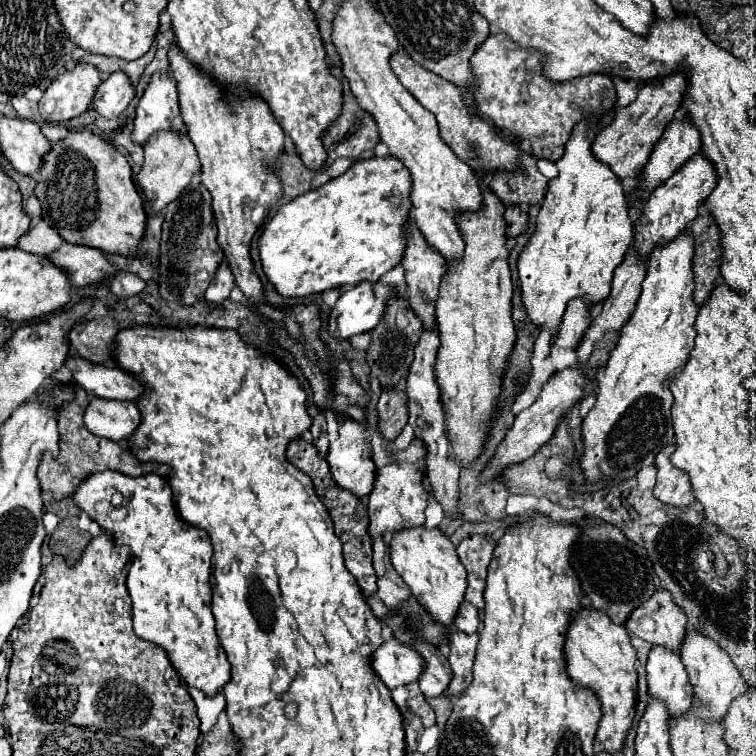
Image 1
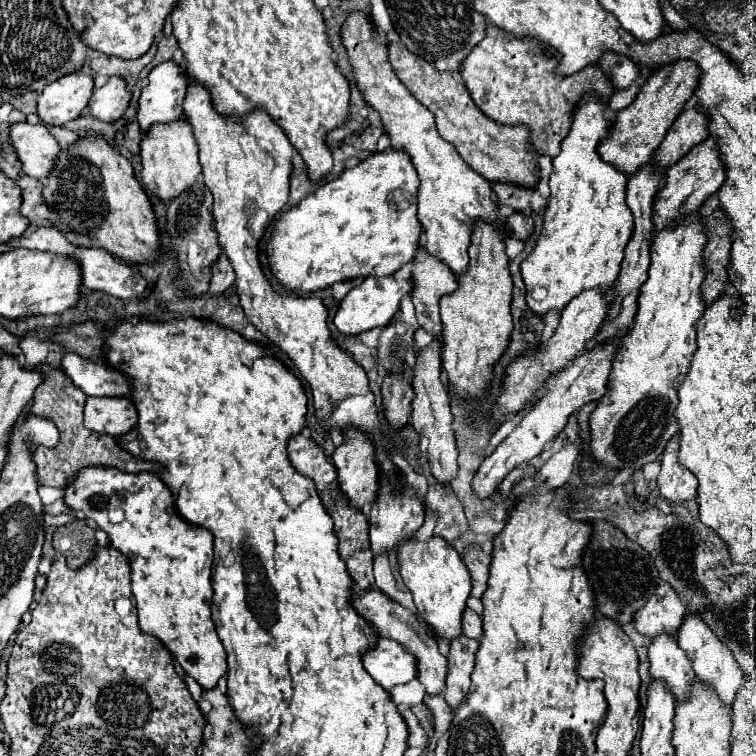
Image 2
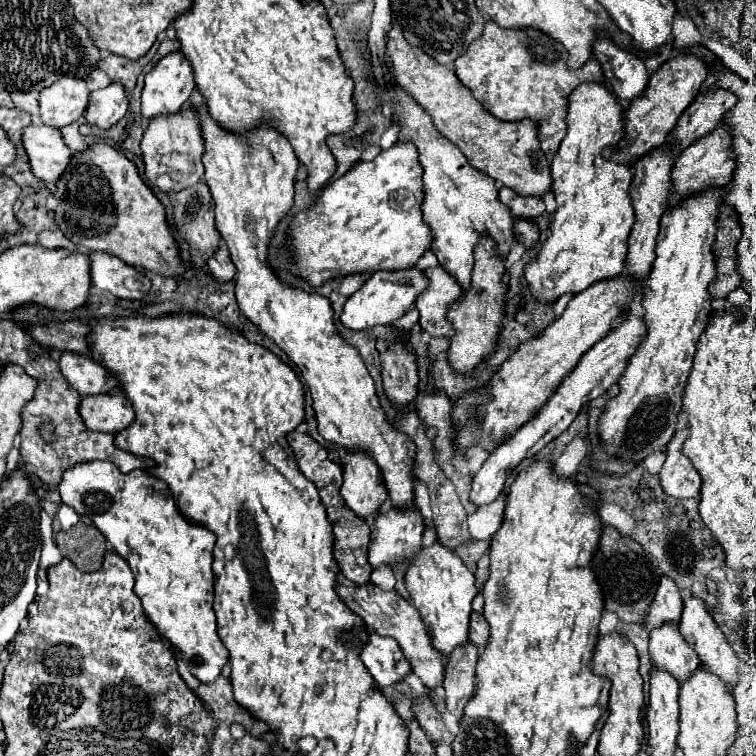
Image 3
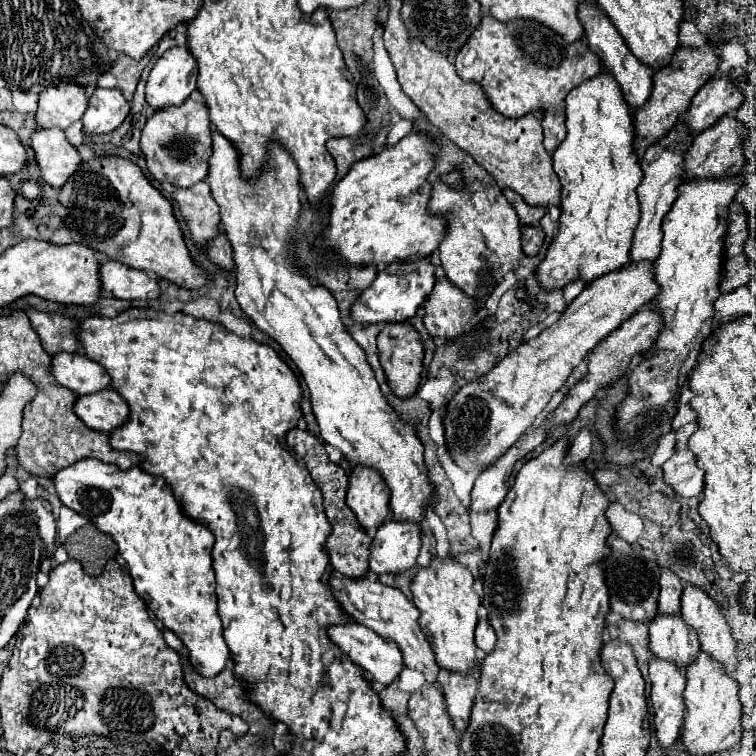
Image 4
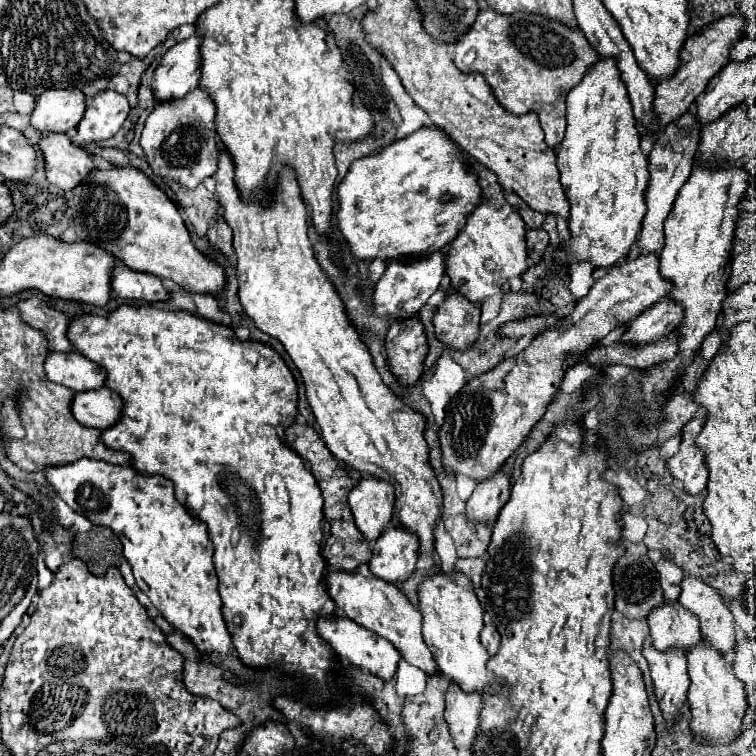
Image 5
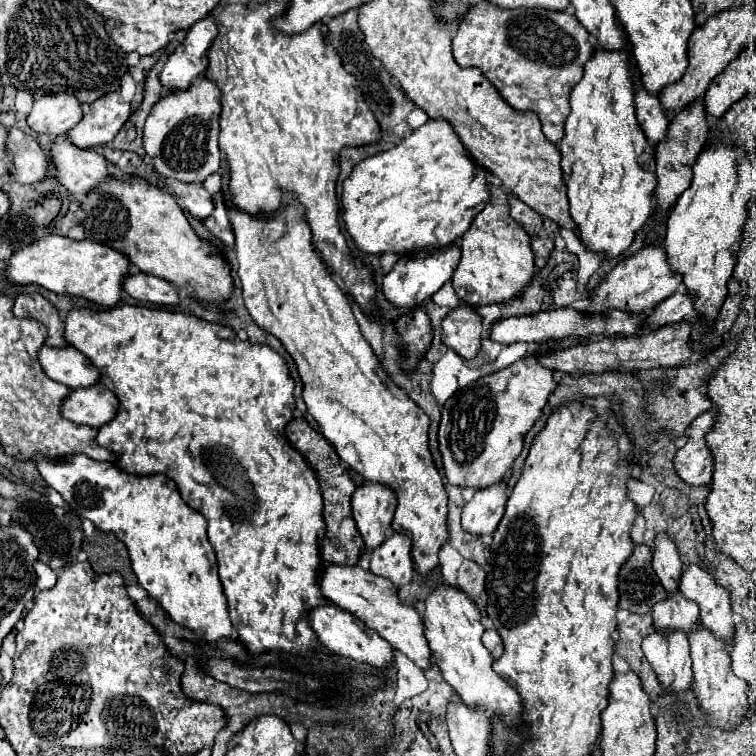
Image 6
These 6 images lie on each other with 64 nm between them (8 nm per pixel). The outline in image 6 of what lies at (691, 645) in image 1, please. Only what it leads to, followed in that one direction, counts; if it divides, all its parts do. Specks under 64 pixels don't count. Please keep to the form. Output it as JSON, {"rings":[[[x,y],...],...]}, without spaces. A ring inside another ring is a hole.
{"rings":[[[688,564],[680,578],[680,592],[700,606],[700,622],[730,642],[734,634],[730,592],[698,564]]]}

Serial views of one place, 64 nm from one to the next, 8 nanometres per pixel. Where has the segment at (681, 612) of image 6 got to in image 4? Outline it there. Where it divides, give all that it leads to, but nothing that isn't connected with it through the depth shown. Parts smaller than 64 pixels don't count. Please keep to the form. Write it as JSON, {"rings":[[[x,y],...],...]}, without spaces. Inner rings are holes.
{"rings":[[[658,614],[650,622],[650,650],[664,660],[688,666],[700,652],[698,634],[690,628],[682,614]]]}

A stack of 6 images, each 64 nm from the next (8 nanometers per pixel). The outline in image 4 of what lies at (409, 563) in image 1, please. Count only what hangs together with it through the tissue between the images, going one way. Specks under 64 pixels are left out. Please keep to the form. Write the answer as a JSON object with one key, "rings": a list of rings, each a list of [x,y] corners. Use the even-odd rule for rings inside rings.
{"rings":[[[432,558],[430,566],[422,568],[412,578],[412,594],[414,594],[414,604],[422,614],[420,628],[436,654],[438,666],[448,672],[458,672],[462,676],[474,676],[478,680],[482,660],[476,656],[476,650],[480,648],[484,654],[490,654],[492,648],[496,646],[496,632],[490,626],[488,618],[480,618],[478,624],[480,598],[472,590],[472,584],[474,578],[462,564],[454,562],[452,558],[448,560]]]}

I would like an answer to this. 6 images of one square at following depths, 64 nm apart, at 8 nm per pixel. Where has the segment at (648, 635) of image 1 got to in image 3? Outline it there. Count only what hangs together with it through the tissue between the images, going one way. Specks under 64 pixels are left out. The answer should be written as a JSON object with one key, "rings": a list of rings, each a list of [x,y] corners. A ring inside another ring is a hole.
{"rings":[[[662,576],[658,592],[652,600],[652,608],[648,608],[648,616],[644,624],[648,630],[664,624],[664,622],[680,622],[682,614],[682,596],[680,588],[670,576]]]}

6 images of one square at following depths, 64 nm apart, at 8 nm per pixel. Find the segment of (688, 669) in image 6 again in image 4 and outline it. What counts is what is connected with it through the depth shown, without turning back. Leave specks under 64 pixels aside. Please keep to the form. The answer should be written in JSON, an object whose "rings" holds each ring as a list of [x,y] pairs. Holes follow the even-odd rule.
{"rings":[[[654,654],[648,660],[650,664],[650,700],[654,708],[654,726],[656,736],[662,748],[666,750],[676,742],[680,736],[682,726],[682,714],[684,714],[684,688],[686,688],[686,676],[684,668],[670,662],[670,660],[658,660]]]}

